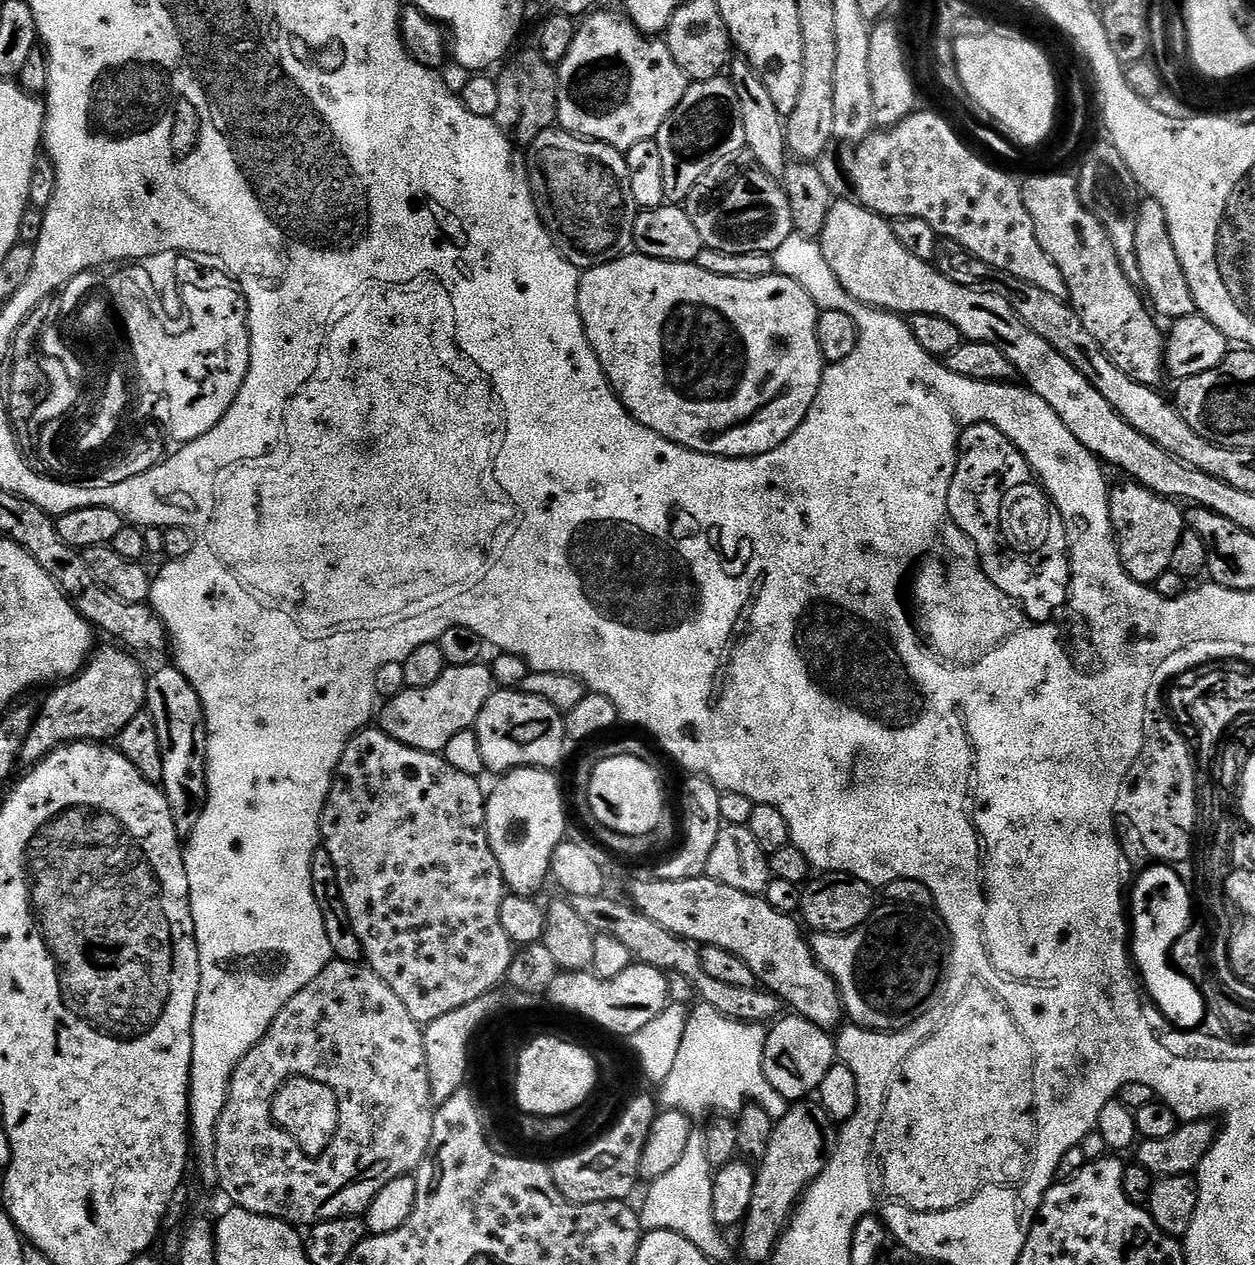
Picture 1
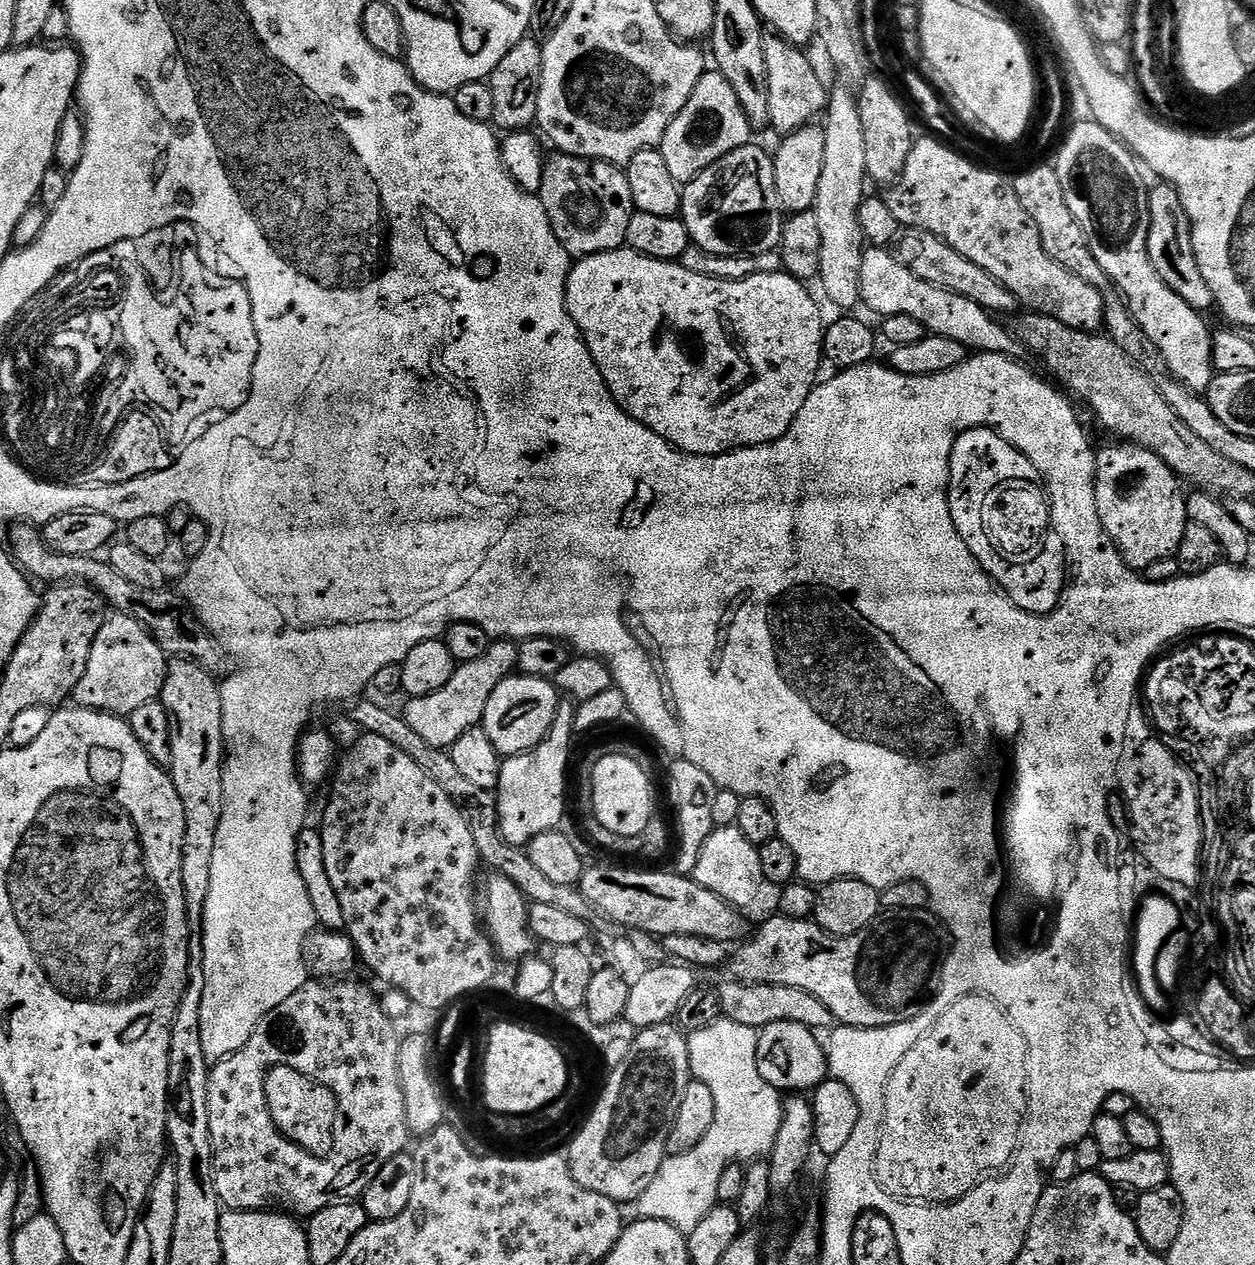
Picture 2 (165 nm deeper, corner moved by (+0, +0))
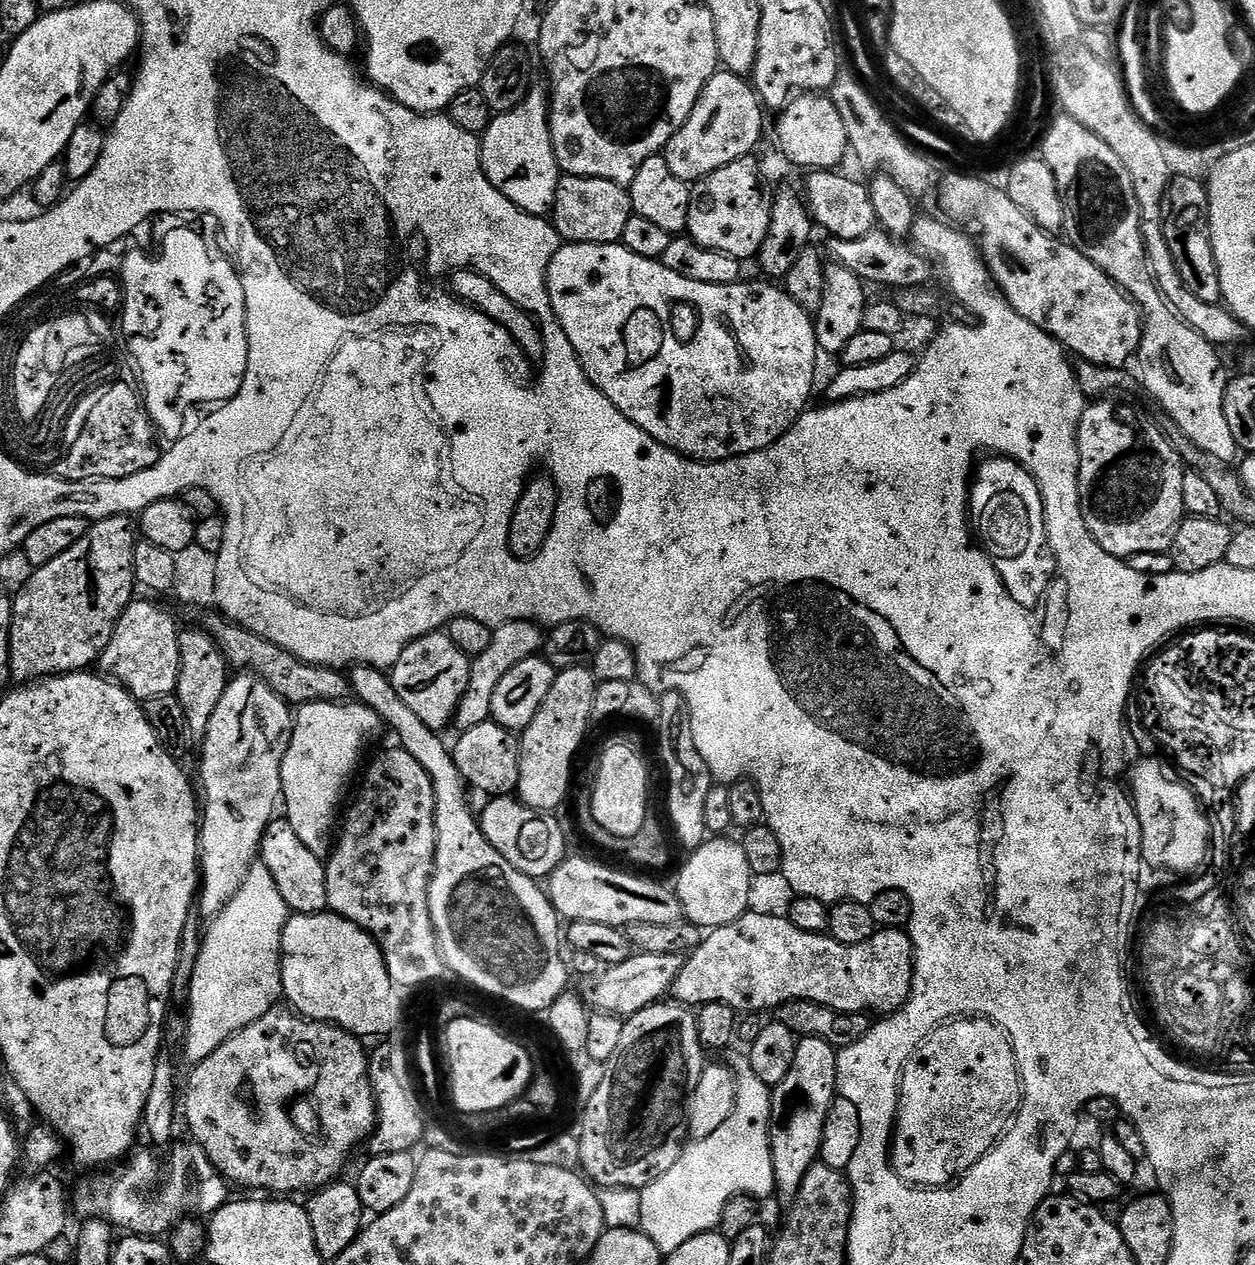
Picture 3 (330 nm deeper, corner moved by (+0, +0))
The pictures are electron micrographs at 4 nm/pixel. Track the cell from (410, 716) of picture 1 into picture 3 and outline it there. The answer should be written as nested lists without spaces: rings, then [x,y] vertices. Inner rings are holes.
[[[531,620],[506,622],[493,631],[486,654],[472,660],[470,686],[456,711],[454,728],[457,733],[471,730],[473,726],[482,726],[482,722],[491,717],[494,690],[498,690],[498,682],[502,682],[502,678],[506,678],[506,674],[510,674],[510,670],[514,670],[518,662],[526,662],[526,658],[537,655],[543,649],[544,638],[541,625]]]

